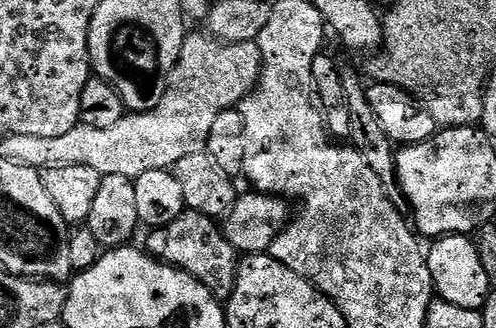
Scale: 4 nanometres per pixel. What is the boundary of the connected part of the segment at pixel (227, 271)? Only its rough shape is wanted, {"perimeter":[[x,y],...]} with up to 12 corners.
{"perimeter":[[186,209],[144,250],[227,301],[239,253],[218,220]]}

